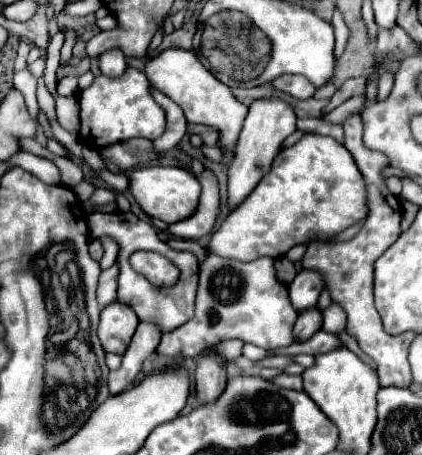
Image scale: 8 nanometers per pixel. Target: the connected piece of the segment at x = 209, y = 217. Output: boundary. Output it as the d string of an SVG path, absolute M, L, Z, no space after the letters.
M206 169L202 175L198 175L198 181L202 183L202 199L198 205L198 211L186 219L178 221L168 227L172 237L180 239L200 239L208 233L212 233L216 219L220 215L220 199L218 199L218 181L216 177Z

